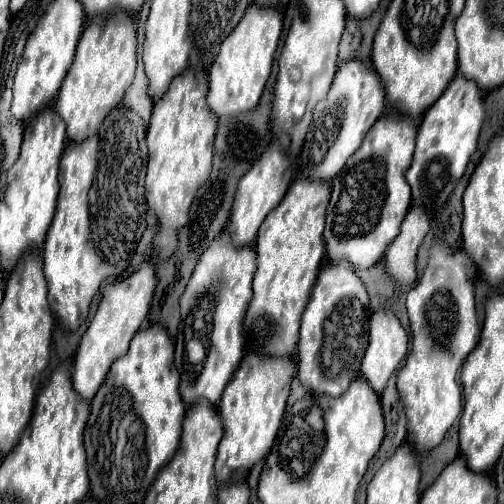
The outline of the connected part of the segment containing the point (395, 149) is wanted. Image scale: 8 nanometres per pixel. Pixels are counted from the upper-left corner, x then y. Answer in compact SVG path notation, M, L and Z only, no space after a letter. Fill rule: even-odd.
M382 115L364 137L360 149L350 157L348 165L340 171L340 175L332 179L330 183L332 197L328 203L326 229L324 229L326 251L332 263L346 261L354 269L368 269L382 259L386 247L392 243L392 239L396 239L404 215L410 209L410 187L404 173L412 163L416 131L418 131L416 123L404 115Z

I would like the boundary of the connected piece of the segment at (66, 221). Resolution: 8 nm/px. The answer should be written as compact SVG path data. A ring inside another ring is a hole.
M98 135L88 137L84 143L70 143L60 159L60 195L54 221L48 229L44 243L44 275L48 281L48 301L68 331L78 329L86 317L92 297L98 293L106 277L116 277L124 273L124 265L110 265L98 257L96 249L90 249L90 211L88 211L88 189L96 175L96 157L100 149Z

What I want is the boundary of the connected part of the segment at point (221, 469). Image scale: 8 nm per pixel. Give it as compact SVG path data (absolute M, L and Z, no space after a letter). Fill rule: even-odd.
M254 353L242 359L238 371L226 385L222 399L218 403L224 427L224 437L218 445L218 455L216 455L218 483L230 483L234 471L250 471L250 467L254 467L260 459L264 459L270 453L280 429L294 373L296 365L290 359L280 359L280 357L272 359Z

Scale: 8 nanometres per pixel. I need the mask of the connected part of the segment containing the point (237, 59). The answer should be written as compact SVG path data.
M252 3L244 13L244 19L236 29L224 39L220 53L210 67L210 89L208 89L208 107L218 117L232 117L246 111L252 111L264 91L264 85L270 77L274 53L282 35L282 13L276 7L260 7Z

